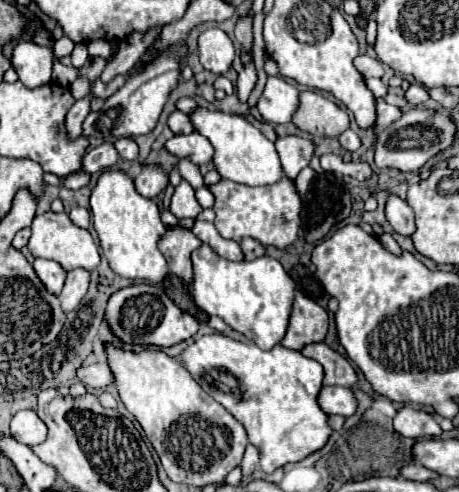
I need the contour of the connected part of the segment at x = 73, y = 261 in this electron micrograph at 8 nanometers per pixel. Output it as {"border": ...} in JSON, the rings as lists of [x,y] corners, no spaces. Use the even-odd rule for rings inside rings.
{"border":[[[49,210],[45,214],[35,216],[31,230],[33,230],[33,236],[29,238],[27,246],[29,246],[33,256],[57,260],[65,270],[73,270],[73,268],[79,268],[79,266],[93,270],[99,264],[99,250],[97,250],[93,236],[89,234],[89,230],[73,224],[67,212],[51,212]]]}

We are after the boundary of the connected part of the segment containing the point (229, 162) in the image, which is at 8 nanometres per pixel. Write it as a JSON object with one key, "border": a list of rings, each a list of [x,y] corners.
{"border":[[[197,106],[189,114],[189,118],[195,132],[203,134],[215,148],[213,164],[215,164],[215,170],[221,174],[221,178],[227,178],[231,182],[239,182],[245,186],[263,186],[263,184],[275,184],[277,180],[281,180],[283,168],[279,162],[275,144],[267,140],[243,116],[233,116],[219,110],[209,110],[205,106]]]}

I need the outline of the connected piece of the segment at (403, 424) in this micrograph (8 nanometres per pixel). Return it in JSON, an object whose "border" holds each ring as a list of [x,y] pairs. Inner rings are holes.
{"border":[[[403,406],[397,412],[393,426],[399,434],[409,438],[437,438],[443,432],[431,414],[427,414],[425,410],[415,410],[411,406]]]}

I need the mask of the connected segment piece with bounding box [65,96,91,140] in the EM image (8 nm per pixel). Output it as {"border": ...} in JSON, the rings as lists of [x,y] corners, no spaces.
{"border":[[[85,96],[81,100],[77,100],[71,110],[67,112],[65,116],[65,130],[69,134],[69,138],[79,138],[81,136],[81,122],[85,120],[85,116],[89,114],[89,102],[91,102],[91,96]]]}

